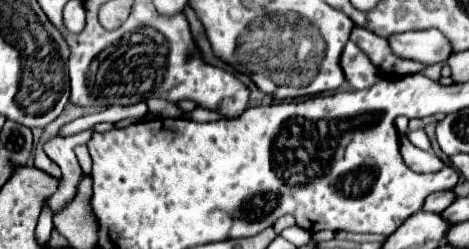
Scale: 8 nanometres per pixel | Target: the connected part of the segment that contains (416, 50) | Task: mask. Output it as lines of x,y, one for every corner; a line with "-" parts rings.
437,29
395,33
389,37
389,45
397,57
419,63
439,63
451,55
449,41

